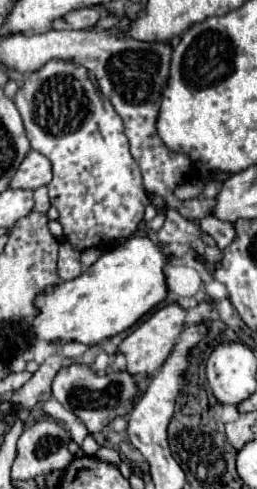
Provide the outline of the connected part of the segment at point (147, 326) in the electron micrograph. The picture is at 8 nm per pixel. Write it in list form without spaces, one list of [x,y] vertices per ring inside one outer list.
[[[171,303],[157,309],[119,345],[119,351],[127,357],[127,371],[131,371],[131,375],[139,375],[139,373],[153,375],[165,363],[167,355],[173,351],[173,345],[177,343],[179,333],[183,331],[183,325],[185,325],[185,309],[181,305]]]

